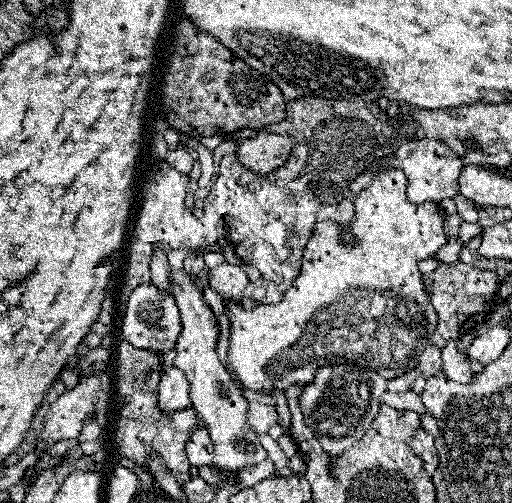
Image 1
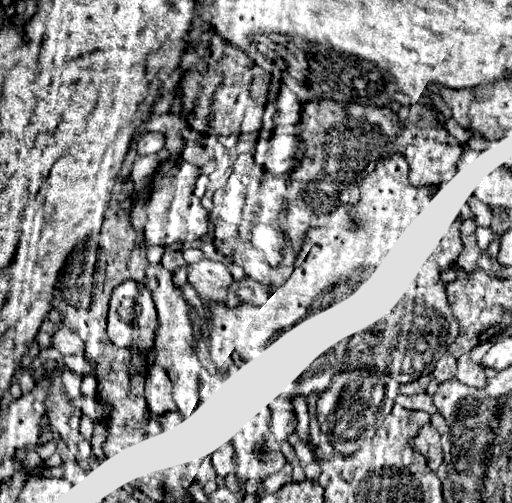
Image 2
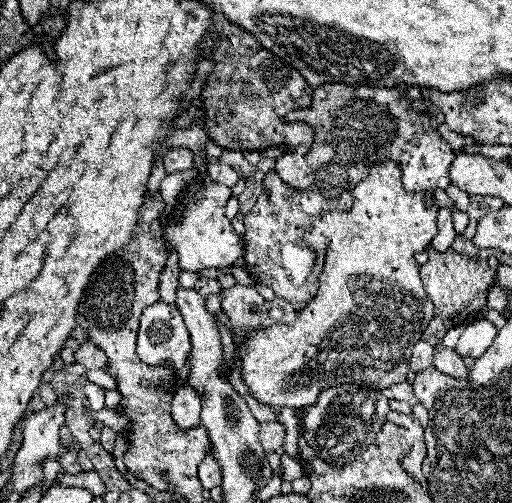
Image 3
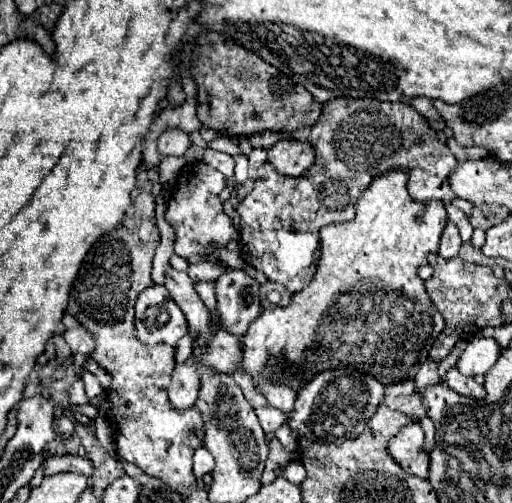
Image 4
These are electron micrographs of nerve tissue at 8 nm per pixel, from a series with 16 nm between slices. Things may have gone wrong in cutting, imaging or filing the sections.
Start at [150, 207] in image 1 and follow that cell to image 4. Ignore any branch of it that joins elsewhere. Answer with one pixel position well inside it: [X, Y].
[195, 212]

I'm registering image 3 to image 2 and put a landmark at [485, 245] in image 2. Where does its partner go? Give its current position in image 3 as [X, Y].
[460, 229]

